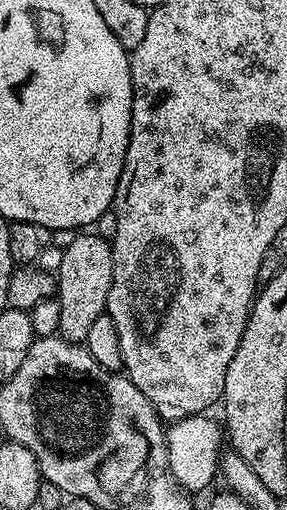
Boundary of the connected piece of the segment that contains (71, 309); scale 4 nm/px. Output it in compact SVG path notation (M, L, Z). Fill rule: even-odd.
M77 233L71 245L60 252L61 264L55 270L57 327L61 338L71 343L84 344L92 323L106 314L113 276L113 249L108 238L100 239L93 233Z

